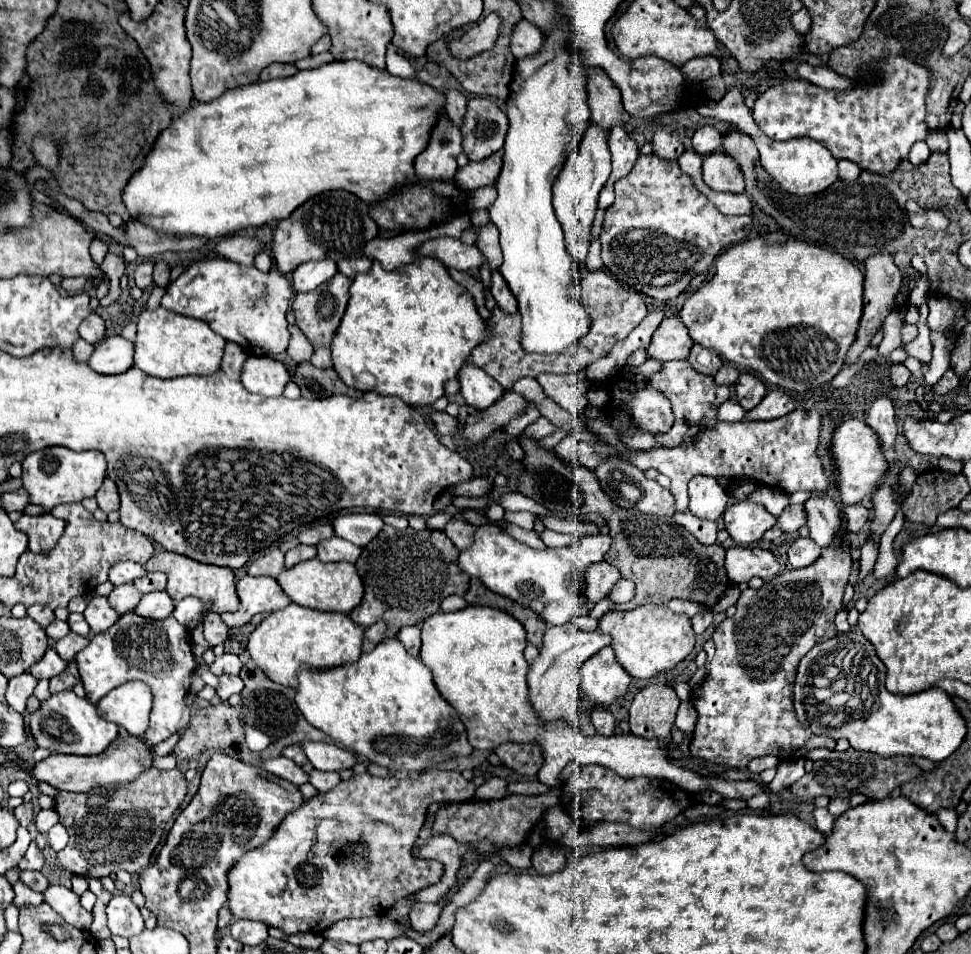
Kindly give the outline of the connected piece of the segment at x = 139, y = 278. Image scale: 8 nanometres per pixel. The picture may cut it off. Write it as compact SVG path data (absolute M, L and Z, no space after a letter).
M143 261L143 263L139 263L135 271L136 286L141 287L141 289L149 287L149 285L153 283L151 277L153 277L153 263L151 263L151 261Z

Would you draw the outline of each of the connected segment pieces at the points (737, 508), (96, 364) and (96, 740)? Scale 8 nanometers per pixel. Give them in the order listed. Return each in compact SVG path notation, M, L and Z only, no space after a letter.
M751 501L733 503L731 507L727 507L723 519L725 529L737 545L751 545L759 541L763 533L777 521L763 505Z
M121 335L107 337L95 347L95 353L89 359L89 367L103 375L119 375L125 373L133 365L135 347L131 341Z
M61 691L43 701L39 711L31 713L29 729L39 747L47 747L51 753L67 753L67 755L99 755L109 747L109 743L119 733L117 725L97 715L93 703L77 697L73 691Z

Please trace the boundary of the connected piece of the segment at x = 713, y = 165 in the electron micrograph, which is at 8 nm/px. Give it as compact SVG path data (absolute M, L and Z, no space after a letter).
M715 151L703 159L703 181L713 191L743 193L745 179L739 165L723 151Z

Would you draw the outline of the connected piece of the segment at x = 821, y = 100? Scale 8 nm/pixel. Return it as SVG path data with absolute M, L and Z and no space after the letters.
M895 55L879 63L879 73L879 83L857 85L845 93L825 91L809 81L787 79L755 101L753 119L771 139L811 137L823 143L835 159L849 159L865 171L889 175L907 157L911 145L927 135L925 93L929 71Z

